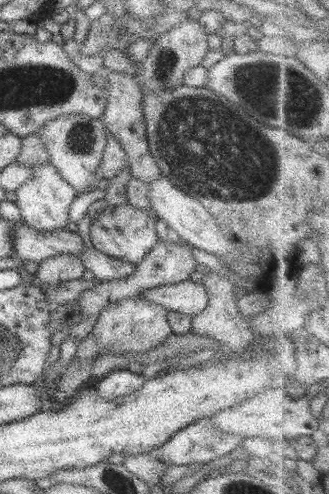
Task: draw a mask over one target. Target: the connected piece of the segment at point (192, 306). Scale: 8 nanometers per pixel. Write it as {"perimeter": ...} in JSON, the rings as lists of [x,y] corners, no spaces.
{"perimeter":[[[190,279],[173,285],[144,290],[141,297],[165,307],[168,311],[183,312],[191,317],[198,315],[208,303],[204,284]]]}

